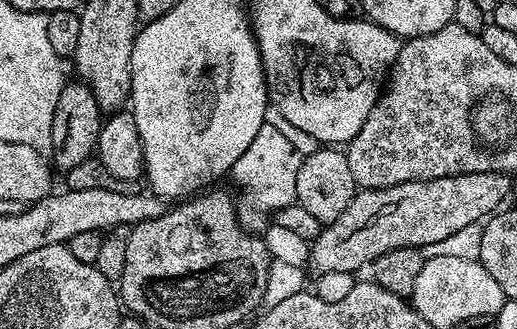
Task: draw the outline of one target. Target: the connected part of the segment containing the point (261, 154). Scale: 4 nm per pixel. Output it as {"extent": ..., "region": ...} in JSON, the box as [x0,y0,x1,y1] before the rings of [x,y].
{"extent":[229,121,303,213],"region":[[[267,121],[247,145],[243,155],[232,165],[229,177],[245,189],[248,197],[257,206],[274,213],[296,204],[298,173],[303,161],[303,155],[294,143],[273,122]]]}

